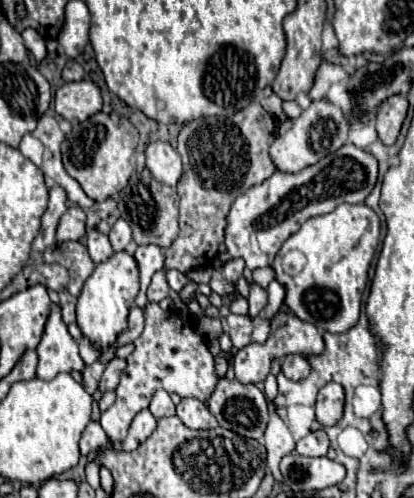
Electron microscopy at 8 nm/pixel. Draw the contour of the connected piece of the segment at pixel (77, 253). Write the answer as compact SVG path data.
M61 242L55 244L51 248L47 248L47 252L43 254L45 262L57 262L61 266L67 268L71 280L69 280L69 294L79 296L81 288L85 284L85 280L91 276L95 264L87 252L87 248L81 242Z

